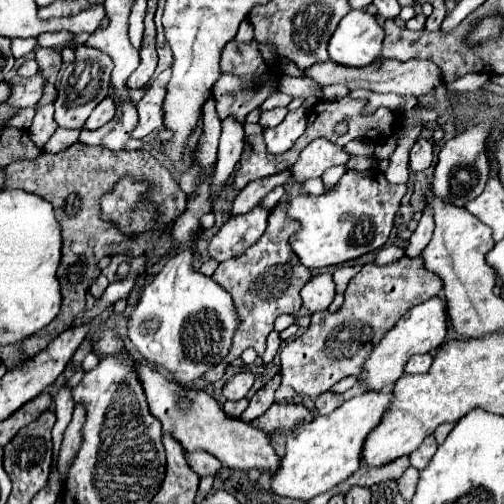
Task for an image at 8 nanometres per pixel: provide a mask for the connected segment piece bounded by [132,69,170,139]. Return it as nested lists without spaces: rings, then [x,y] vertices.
[[[170,69],[162,71],[146,89],[144,97],[136,103],[138,109],[138,125],[132,131],[134,139],[142,139],[148,133],[162,127],[162,101],[166,93],[166,85],[170,81]]]

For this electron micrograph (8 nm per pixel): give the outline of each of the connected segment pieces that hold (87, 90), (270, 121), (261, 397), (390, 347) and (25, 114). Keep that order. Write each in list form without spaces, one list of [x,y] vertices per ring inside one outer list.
[[[80,45],[74,49],[74,55],[76,55],[74,61],[68,63],[68,67],[62,73],[62,79],[58,85],[58,99],[54,101],[54,107],[56,107],[54,119],[58,127],[66,127],[66,129],[80,129],[88,119],[88,115],[92,113],[92,109],[104,97],[108,97],[110,71],[112,71],[112,59],[94,47]]]
[[[272,109],[272,111],[264,111],[260,117],[260,127],[274,127],[280,125],[282,119],[286,117],[288,109]]]
[[[276,375],[264,389],[260,389],[260,391],[252,397],[248,409],[242,413],[240,419],[242,419],[244,423],[252,423],[256,417],[264,415],[264,413],[268,411],[268,407],[274,403],[274,391],[278,389],[278,385],[280,385],[280,375]]]
[[[442,297],[416,305],[374,347],[374,351],[362,365],[358,381],[364,383],[368,391],[382,391],[388,385],[394,385],[404,375],[404,365],[412,355],[436,351],[442,345],[444,337],[446,337],[446,303],[442,301]]]
[[[28,107],[28,109],[18,109],[8,121],[6,121],[6,127],[18,127],[18,129],[28,129],[30,123],[32,123],[32,117],[34,117],[36,109]]]

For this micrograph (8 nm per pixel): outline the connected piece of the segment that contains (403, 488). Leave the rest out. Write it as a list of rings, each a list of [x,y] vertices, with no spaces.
[[[408,467],[408,469],[404,471],[404,475],[398,479],[398,491],[400,491],[400,495],[402,495],[404,501],[410,501],[410,497],[414,495],[418,477],[420,477],[420,471],[414,469],[414,467]]]

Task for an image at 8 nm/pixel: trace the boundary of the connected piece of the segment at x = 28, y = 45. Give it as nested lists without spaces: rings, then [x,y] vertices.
[[[36,37],[26,39],[15,38],[12,39],[12,53],[14,53],[14,57],[24,57],[26,53],[34,51],[36,45],[38,45]]]

